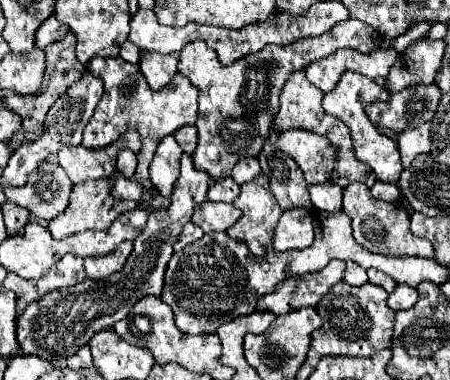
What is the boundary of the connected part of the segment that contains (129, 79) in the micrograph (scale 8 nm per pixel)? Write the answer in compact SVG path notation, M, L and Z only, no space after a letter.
M97 57L89 63L87 69L93 71L95 75L101 75L101 79L105 79L105 93L103 93L101 101L97 103L97 109L83 131L83 147L89 147L89 149L107 147L107 145L115 143L129 127L137 129L143 139L143 153L139 155L141 161L137 167L137 175L135 175L135 179L125 179L121 173L111 175L111 179L115 181L115 187L111 193L113 193L113 197L133 199L141 207L165 209L171 201L157 195L157 191L153 187L149 187L149 191L153 191L153 201L149 201L149 203L141 201L143 187L149 181L147 167L149 167L153 153L163 137L173 135L177 129L181 129L185 125L195 125L195 121L197 121L197 87L193 87L189 83L189 79L185 79L185 75L177 73L173 77L173 81L169 83L169 87L165 87L161 91L151 91L149 85L145 83L145 77L141 75L141 71L135 65L123 61L121 57L117 57L117 59Z

